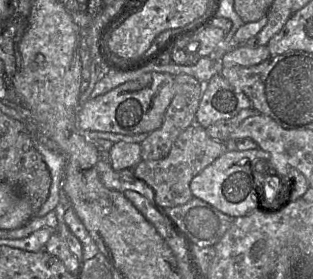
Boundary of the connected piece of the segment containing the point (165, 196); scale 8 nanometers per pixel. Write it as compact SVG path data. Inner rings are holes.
M195 123L178 136L166 157L160 160L142 160L131 169L136 178L152 188L157 208L171 208L184 205L193 198L190 190L192 179L226 151L226 142L211 139L206 129Z

